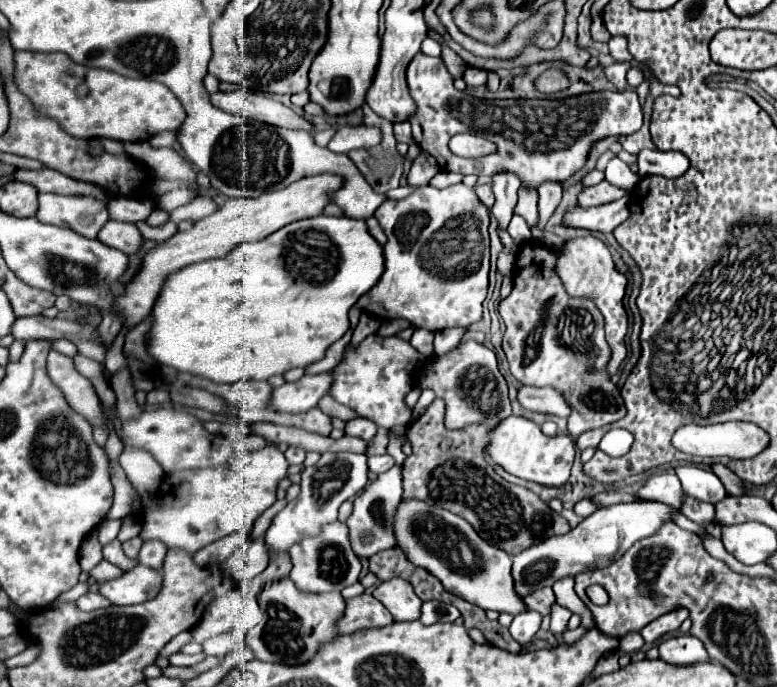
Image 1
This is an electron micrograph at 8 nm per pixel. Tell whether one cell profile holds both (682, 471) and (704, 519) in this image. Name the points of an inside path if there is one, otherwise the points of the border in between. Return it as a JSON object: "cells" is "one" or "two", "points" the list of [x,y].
{"cells":"two","points":[[686,494],[689,497],[693,497],[693,499],[704,500],[706,502],[711,502],[715,504]]}

